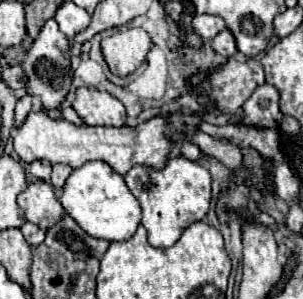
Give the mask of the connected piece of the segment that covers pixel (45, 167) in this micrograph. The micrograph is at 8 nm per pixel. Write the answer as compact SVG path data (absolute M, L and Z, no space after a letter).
M35 160L29 164L29 172L39 178L39 180L45 180L49 182L49 174L51 174L51 164L47 160Z

